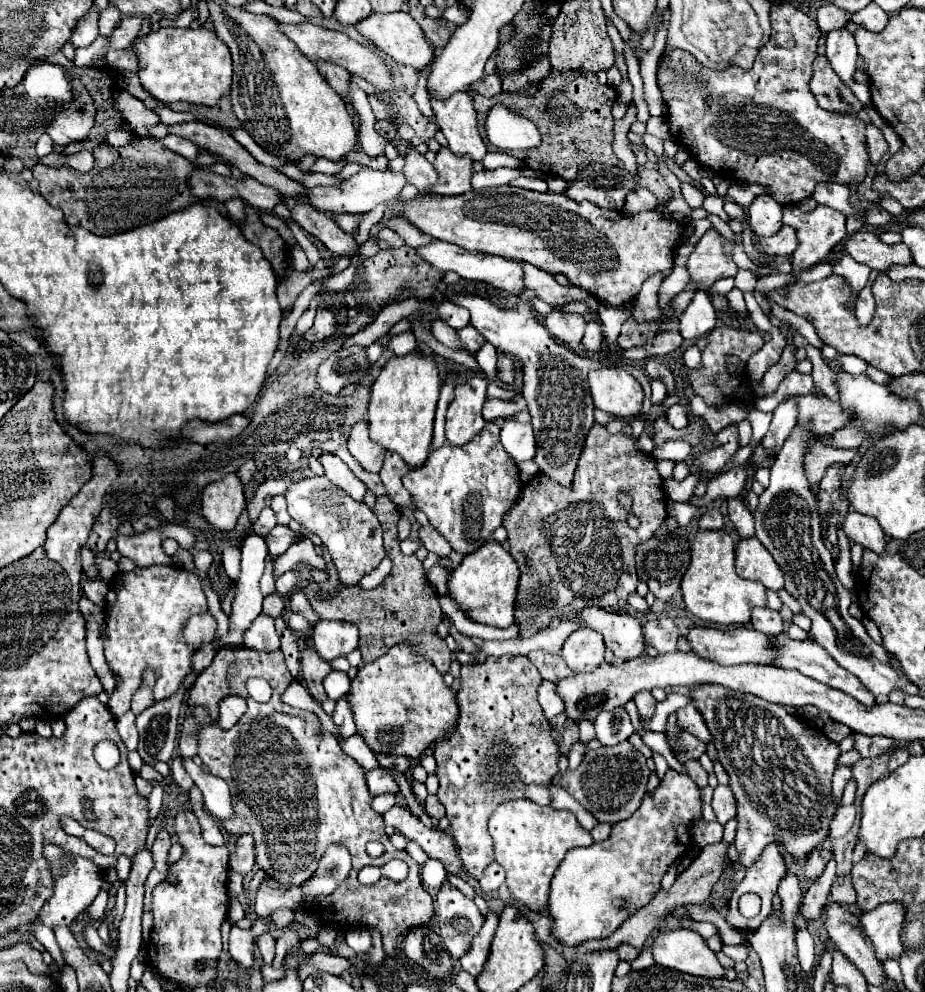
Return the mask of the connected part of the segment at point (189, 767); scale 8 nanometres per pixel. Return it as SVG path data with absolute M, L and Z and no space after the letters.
M192 759L184 761L184 769L192 777L192 781L200 787L200 791L204 793L206 811L212 813L220 821L232 819L234 811L232 811L232 799L228 793L228 783L224 783L224 779L220 779L220 777L204 773Z

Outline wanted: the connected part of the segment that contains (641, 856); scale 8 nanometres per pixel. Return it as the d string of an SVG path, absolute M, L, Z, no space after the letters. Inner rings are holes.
M668 769L654 793L644 795L638 811L632 813L632 817L612 825L612 837L600 843L592 843L590 847L568 851L550 885L548 913L554 919L554 937L564 945L576 947L584 941L604 939L612 935L620 927L620 923L624 923L630 915L634 915L640 907L646 907L654 899L660 889L660 881L668 873L670 865L676 863L676 859L690 849L692 825L698 821L702 821L700 787L690 779L688 773Z

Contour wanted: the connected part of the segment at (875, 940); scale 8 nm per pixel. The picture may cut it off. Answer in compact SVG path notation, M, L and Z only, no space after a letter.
M884 903L874 911L860 915L860 925L866 937L874 945L876 959L884 963L886 959L898 959L902 953L900 929L904 923L904 911L900 903Z

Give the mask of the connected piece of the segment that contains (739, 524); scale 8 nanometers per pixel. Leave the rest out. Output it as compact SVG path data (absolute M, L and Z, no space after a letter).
M744 493L728 499L728 515L734 521L740 537L754 535L754 517L750 509L744 505Z

